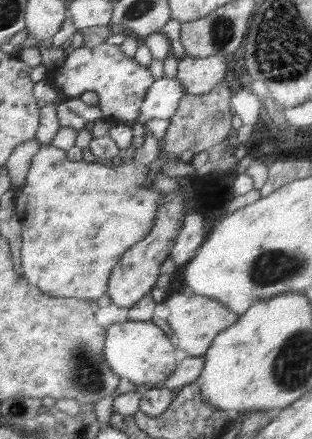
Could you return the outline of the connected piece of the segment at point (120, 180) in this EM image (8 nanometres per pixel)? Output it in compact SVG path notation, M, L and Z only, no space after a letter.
M42 145L41 151L37 153L35 161L33 161L31 172L27 184L17 191L16 204L21 215L21 223L23 225L23 247L22 247L22 269L25 277L29 282L35 284L43 292L54 297L78 298L81 300L93 300L95 302L101 297L105 297L110 292L110 279L114 275L114 269L122 261L122 257L135 247L140 241L145 240L151 235L155 229L155 225L159 223L160 206L164 204L164 199L168 193L163 193L163 189L156 189L155 180L151 180L151 165L143 163L135 163L134 159L130 165L122 163L121 165L103 165L98 162L87 163L72 161L65 149L59 149L55 145Z

